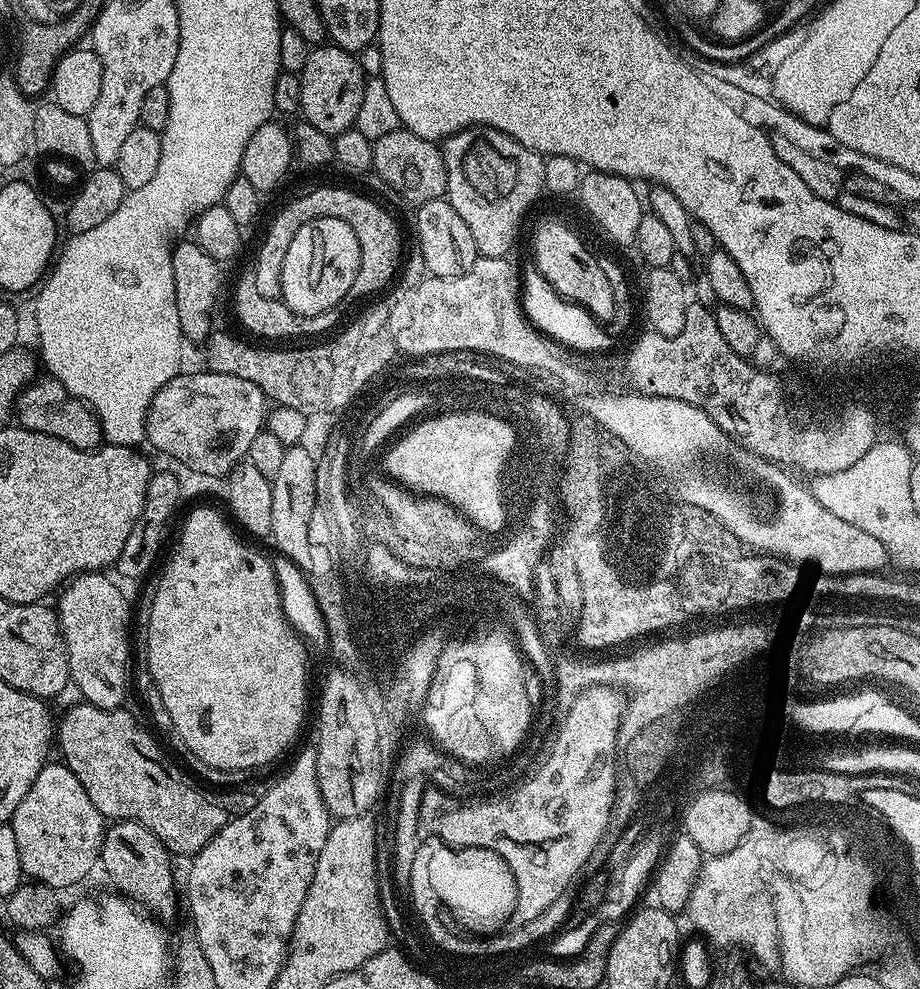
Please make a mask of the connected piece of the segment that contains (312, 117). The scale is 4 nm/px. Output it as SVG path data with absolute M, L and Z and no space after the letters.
M325 42L309 51L306 66L298 75L302 82L300 112L307 123L333 138L355 125L366 75L353 53Z

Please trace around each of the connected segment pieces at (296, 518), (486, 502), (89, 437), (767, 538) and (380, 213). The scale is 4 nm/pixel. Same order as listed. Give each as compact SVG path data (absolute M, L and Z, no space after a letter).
M305 446L285 447L278 474L271 480L271 542L276 543L275 551L288 556L300 567L308 564L307 523L314 514L314 482L316 481L316 456Z
M432 414L427 418L413 423L404 433L409 432L385 454L383 471L413 494L452 504L471 524L499 528L503 509L500 508L497 481L512 444L512 431L492 416L488 420L490 440L458 440L458 430L444 422L443 414Z
M51 378L40 379L33 379L16 399L14 416L19 427L31 432L50 434L54 438L62 438L62 442L70 442L70 446L78 450L90 452L101 447L104 431L100 428L100 420L95 412L83 400L72 396L70 390L62 386L62 382Z
M811 491L792 492L792 496L784 496L778 504L780 521L777 524L751 522L746 528L735 528L732 533L744 546L757 553L783 557L800 566L813 564L820 571L818 573L829 577L876 574L883 569L880 568L883 564L889 563L888 551L878 538L874 538L874 534L866 534L866 530L858 530L858 526L842 522L838 514L830 514L830 510L826 510Z
M328 184L325 188L312 188L301 194L297 200L292 200L272 220L268 231L263 233L262 239L270 242L270 254L278 254L278 244L282 242L282 252L290 250L290 242L294 242L294 234L306 222L318 218L338 218L354 230L356 236L364 236L364 252L368 252L368 272L360 276L364 284L360 284L360 292L367 292L368 288L377 288L380 293L387 289L387 284L396 276L400 268L400 228L396 220L376 200L355 192L352 188L335 188Z

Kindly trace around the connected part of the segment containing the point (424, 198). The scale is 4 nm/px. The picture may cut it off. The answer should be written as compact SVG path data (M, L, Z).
M401 127L394 134L372 141L372 167L398 195L409 200L412 206L419 206L431 200L445 199L446 162L441 145L434 140L418 138L418 134Z

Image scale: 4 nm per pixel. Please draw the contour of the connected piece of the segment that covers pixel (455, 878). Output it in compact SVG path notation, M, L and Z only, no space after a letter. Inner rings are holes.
M465 848L457 851L449 865L435 870L433 880L441 905L465 928L460 927L469 937L487 937L513 927L520 877L494 850L479 852Z

